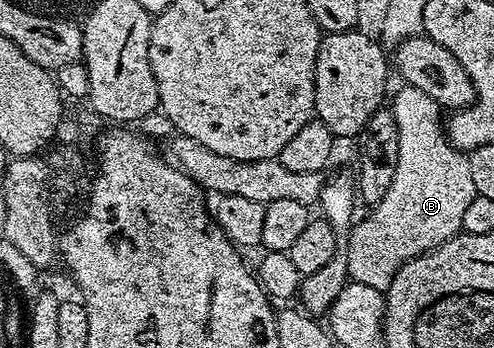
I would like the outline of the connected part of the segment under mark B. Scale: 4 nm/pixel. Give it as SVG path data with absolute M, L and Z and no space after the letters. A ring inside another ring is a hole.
M403 85L389 108L397 119L397 172L385 199L373 206L364 221L356 220L345 237L350 280L384 291L404 263L430 253L462 230L465 210L477 196L467 153L447 142L438 103L425 91Z

